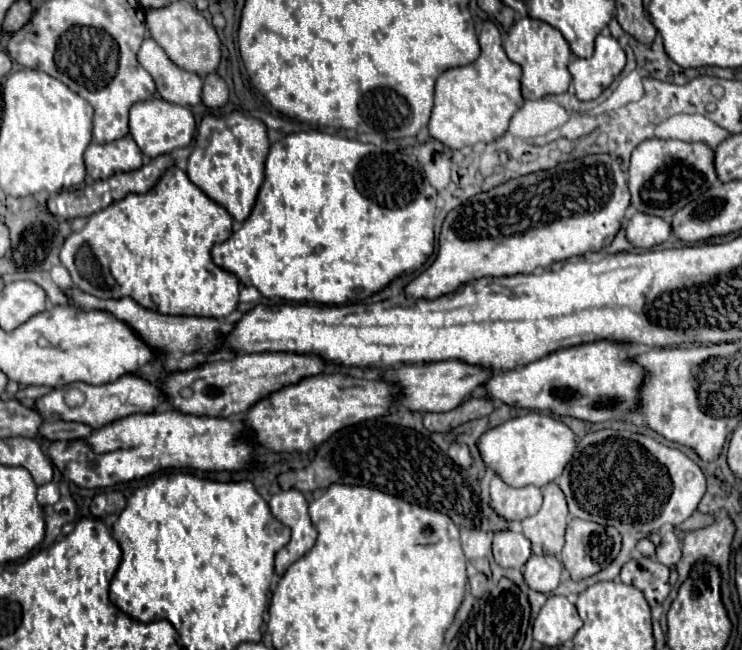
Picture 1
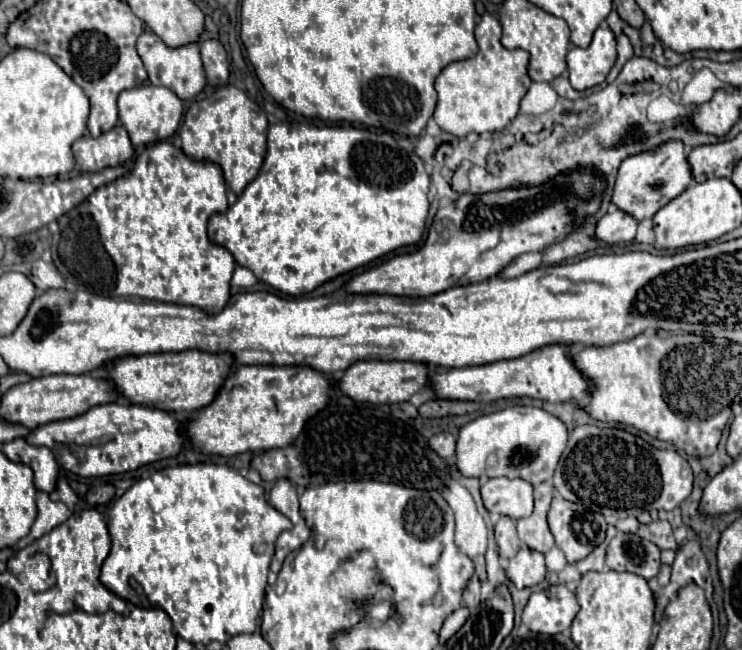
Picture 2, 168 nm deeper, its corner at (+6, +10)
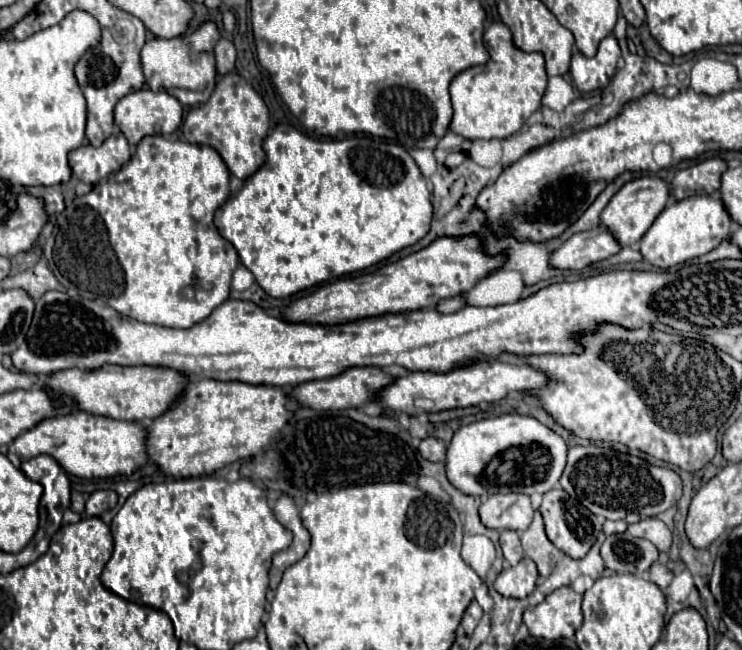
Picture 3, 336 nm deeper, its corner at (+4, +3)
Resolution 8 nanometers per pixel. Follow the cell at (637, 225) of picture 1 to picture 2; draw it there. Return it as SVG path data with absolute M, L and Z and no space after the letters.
M612 203L608 209L609 214L605 214L599 222L597 222L597 238L605 240L609 244L619 244L619 242L631 242L637 234L639 222L629 216L623 210L617 210L617 207Z

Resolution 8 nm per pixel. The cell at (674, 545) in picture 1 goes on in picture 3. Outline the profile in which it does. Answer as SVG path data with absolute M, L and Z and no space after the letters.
M649 517L649 519L641 519L633 525L627 527L627 531L633 535L633 537L643 537L643 539L649 539L659 551L669 551L671 547L671 531L669 527L657 519L657 517Z

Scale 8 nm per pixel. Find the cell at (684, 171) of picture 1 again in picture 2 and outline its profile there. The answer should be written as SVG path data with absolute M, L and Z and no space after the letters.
M669 140L655 150L633 154L619 166L617 182L613 188L613 202L637 220L653 218L659 208L677 198L693 182L693 170L681 140Z

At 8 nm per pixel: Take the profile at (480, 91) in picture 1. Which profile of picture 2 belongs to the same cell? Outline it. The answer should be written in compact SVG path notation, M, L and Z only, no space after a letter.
M483 14L475 28L475 40L479 52L473 58L451 62L435 78L435 90L439 94L435 106L435 122L441 130L453 136L467 136L471 132L499 132L503 130L519 112L519 100L531 86L527 76L529 54L525 50L507 50L499 42L501 24L495 16Z

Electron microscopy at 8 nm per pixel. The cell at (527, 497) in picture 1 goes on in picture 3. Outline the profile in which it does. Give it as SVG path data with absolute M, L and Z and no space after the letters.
M497 493L481 503L479 517L481 523L489 529L525 531L533 521L533 507L527 495Z

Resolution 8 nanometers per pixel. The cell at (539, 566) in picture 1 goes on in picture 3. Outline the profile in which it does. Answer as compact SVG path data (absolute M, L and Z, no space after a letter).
M521 559L519 565L503 569L493 585L505 597L525 599L529 593L533 593L537 577L539 573L535 563L531 559Z

